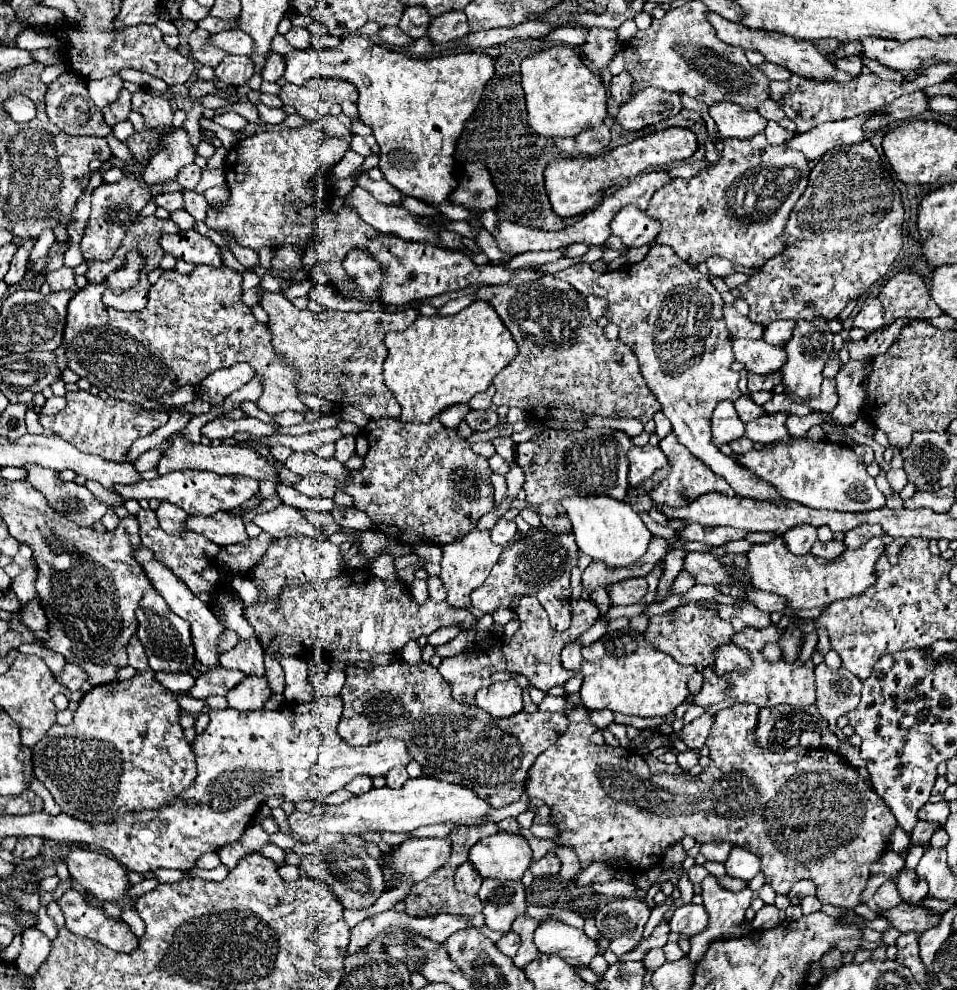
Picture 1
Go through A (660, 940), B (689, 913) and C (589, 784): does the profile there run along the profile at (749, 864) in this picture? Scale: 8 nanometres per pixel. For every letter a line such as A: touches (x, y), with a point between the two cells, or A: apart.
A: apart
B: apart
C: touches (751, 852)

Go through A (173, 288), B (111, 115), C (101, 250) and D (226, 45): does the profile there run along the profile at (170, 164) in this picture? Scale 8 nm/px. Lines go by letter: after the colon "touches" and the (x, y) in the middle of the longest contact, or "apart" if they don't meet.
A: apart
B: apart
C: touches (143, 181)
D: apart

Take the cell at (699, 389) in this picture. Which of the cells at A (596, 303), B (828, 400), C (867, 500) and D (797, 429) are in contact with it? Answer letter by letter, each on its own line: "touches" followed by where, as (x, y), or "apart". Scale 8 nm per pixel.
A: touches (600, 297)
B: apart
C: touches (756, 476)
D: apart

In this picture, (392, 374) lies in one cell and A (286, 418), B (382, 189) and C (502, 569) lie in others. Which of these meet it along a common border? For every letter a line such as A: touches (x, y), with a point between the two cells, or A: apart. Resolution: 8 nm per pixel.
A: apart
B: apart
C: apart

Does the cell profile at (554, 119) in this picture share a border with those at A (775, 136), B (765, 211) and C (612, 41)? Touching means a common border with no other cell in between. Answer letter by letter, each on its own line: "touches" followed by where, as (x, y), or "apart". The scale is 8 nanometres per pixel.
A: apart
B: apart
C: touches (585, 64)

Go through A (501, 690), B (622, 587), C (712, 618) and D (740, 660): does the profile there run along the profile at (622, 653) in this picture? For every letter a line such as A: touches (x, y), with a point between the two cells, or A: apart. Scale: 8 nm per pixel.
A: apart
B: apart
C: touches (666, 652)
D: apart

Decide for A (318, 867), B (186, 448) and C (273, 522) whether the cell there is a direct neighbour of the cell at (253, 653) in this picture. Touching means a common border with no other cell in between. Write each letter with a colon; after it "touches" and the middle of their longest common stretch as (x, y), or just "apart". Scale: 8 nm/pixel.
A: apart
B: apart
C: apart

